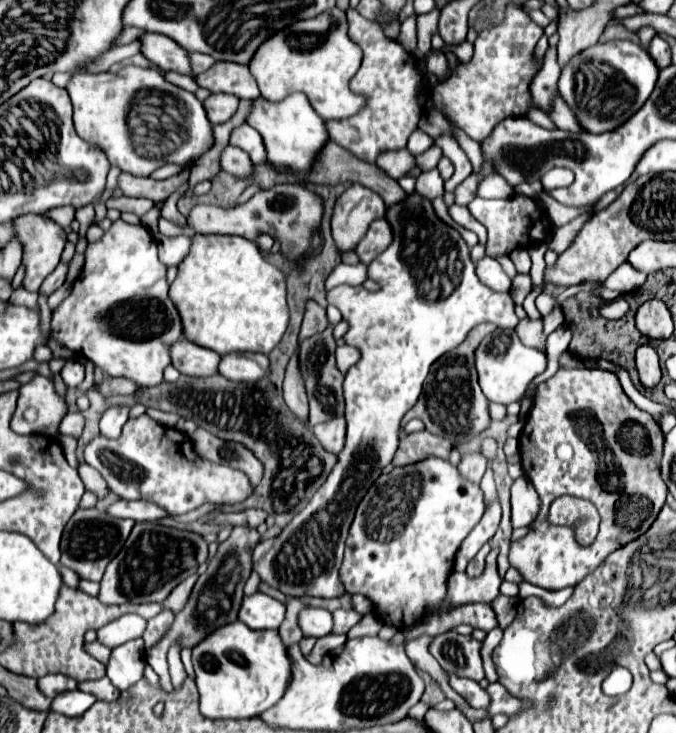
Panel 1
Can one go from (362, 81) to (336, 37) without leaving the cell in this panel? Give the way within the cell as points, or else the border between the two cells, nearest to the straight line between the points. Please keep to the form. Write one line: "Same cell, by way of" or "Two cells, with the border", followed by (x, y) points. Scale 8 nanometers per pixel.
Two cells, with the border (360, 109), (364, 106), (364, 97), (353, 92), (350, 89), (349, 82), (361, 67), (362, 50), (356, 41), (349, 36), (346, 12)

